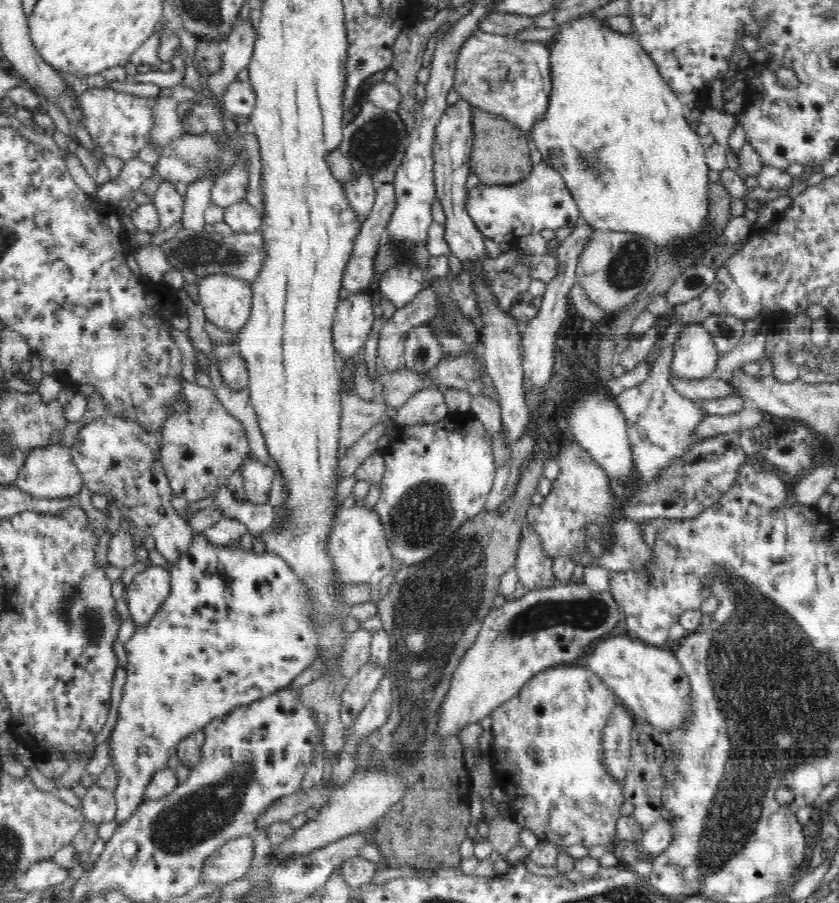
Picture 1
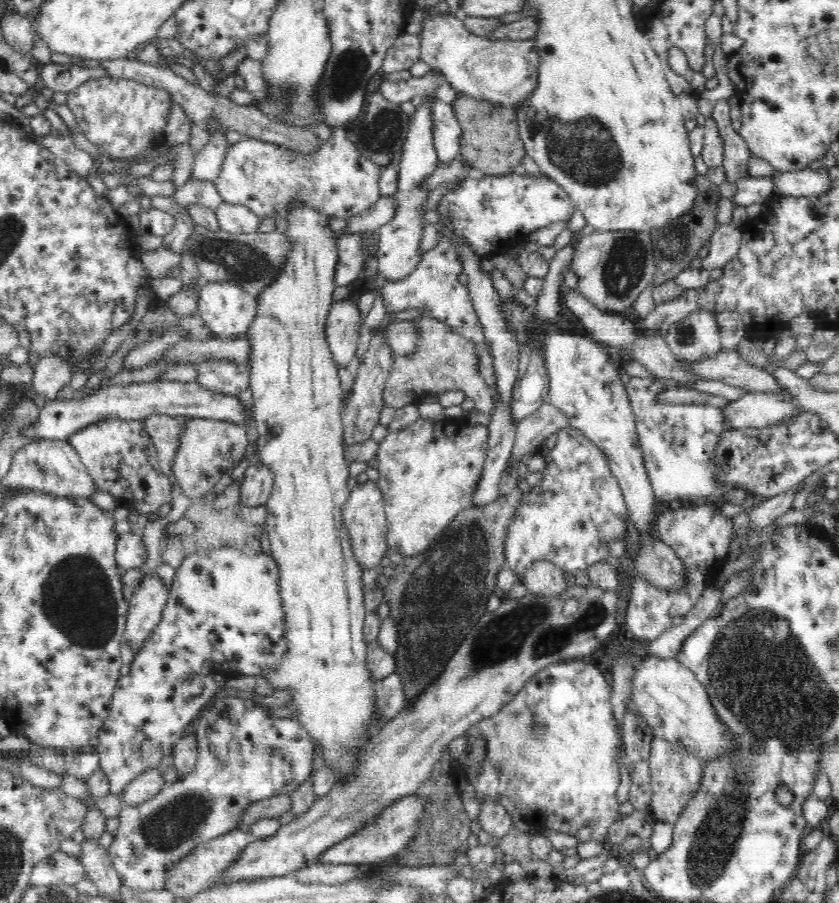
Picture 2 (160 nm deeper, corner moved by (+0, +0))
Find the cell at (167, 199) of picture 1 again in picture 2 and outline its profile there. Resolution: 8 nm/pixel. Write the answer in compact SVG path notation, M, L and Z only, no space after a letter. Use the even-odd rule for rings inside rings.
M189 175L185 189L176 190L173 195L184 207L189 203L195 203L210 208L213 212L223 203L215 181L196 181L189 178Z

